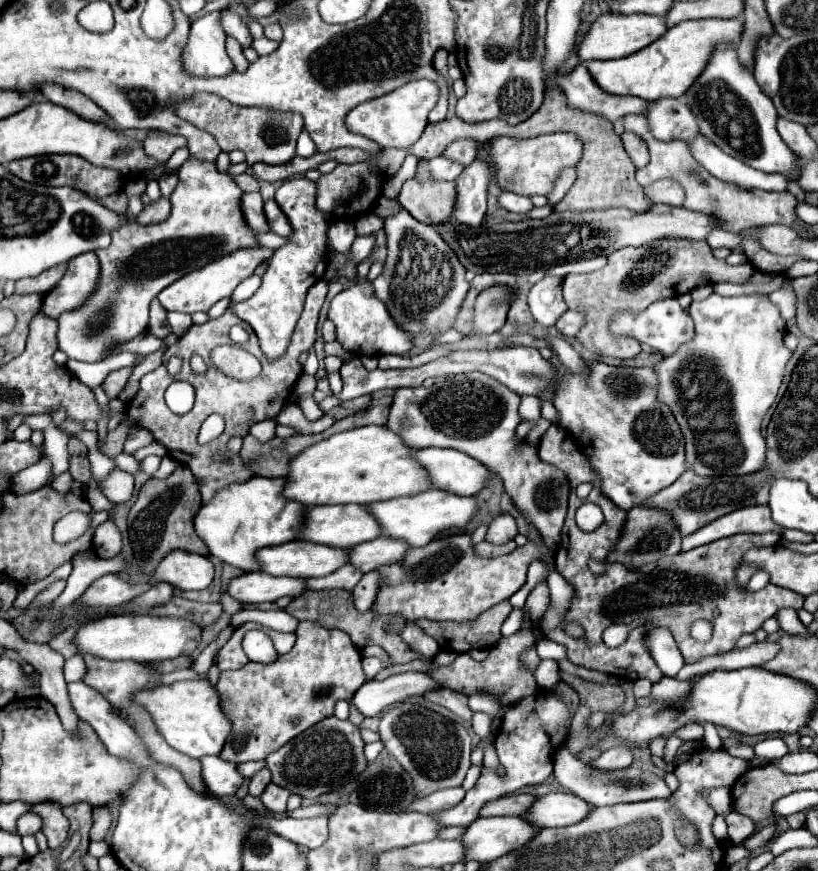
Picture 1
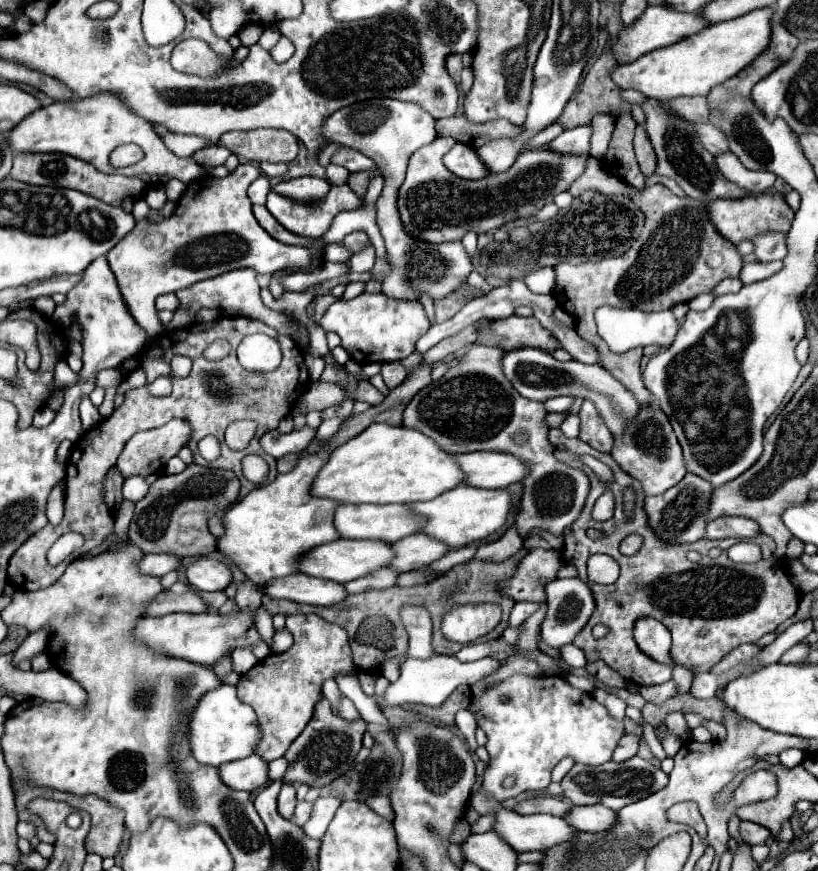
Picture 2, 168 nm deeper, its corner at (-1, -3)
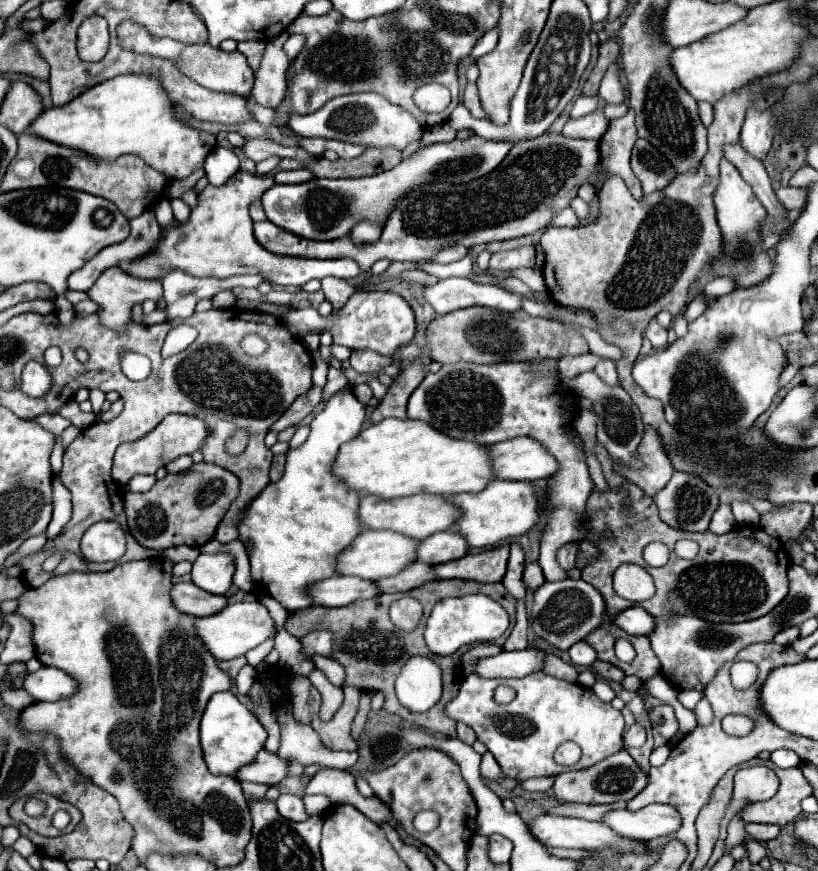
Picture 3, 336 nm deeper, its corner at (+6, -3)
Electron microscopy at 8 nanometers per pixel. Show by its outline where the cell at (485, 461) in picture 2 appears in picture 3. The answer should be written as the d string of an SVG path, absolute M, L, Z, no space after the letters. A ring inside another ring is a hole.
M516 437L490 447L496 475L500 479L536 481L552 477L560 465L546 447L532 437Z

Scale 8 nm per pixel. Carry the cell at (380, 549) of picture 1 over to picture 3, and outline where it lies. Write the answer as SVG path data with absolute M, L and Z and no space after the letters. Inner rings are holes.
M442 531L442 533L434 533L426 537L424 541L420 541L418 561L430 563L430 565L448 563L448 561L464 557L468 551L470 551L470 545L462 533Z

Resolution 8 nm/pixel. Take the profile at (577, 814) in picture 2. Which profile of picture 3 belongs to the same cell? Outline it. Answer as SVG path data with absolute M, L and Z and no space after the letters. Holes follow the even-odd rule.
M662 803L648 805L640 811L612 811L602 821L620 835L640 837L642 841L672 835L680 829L680 813L672 805Z

